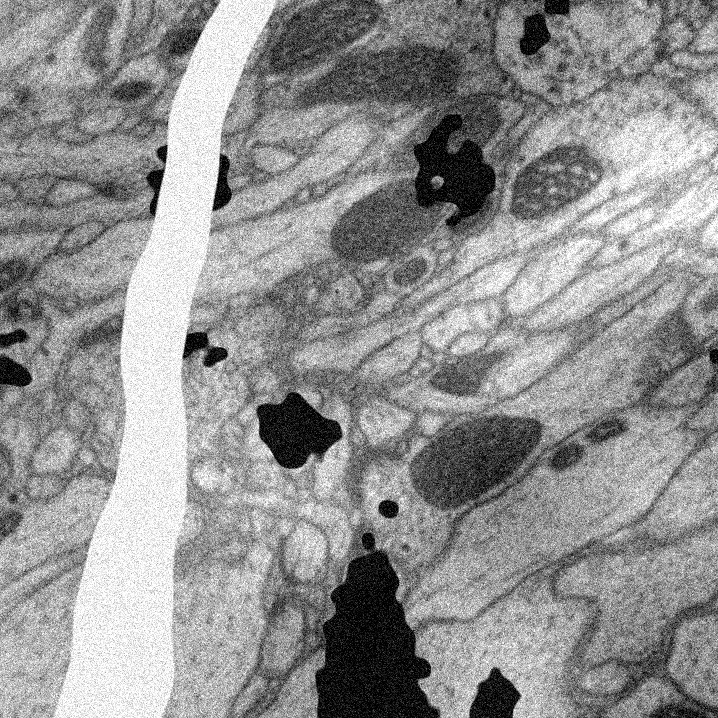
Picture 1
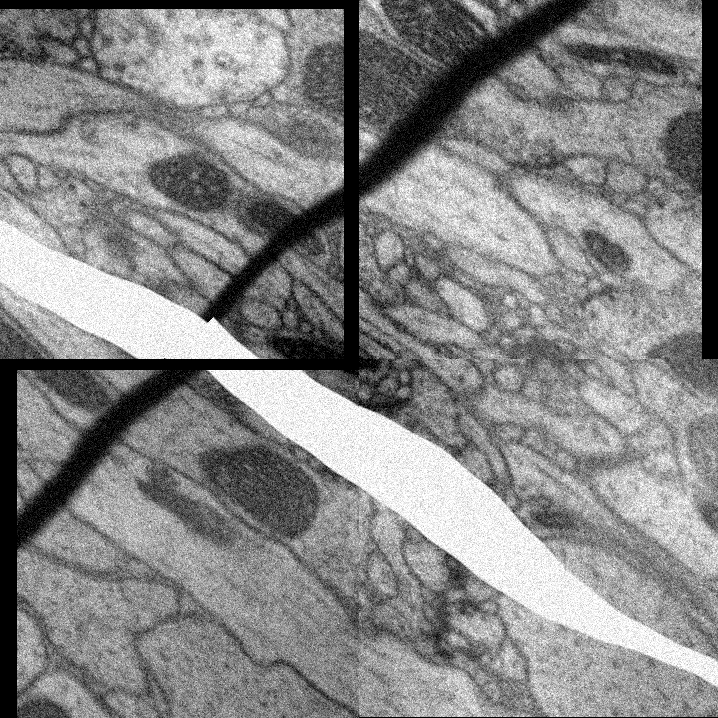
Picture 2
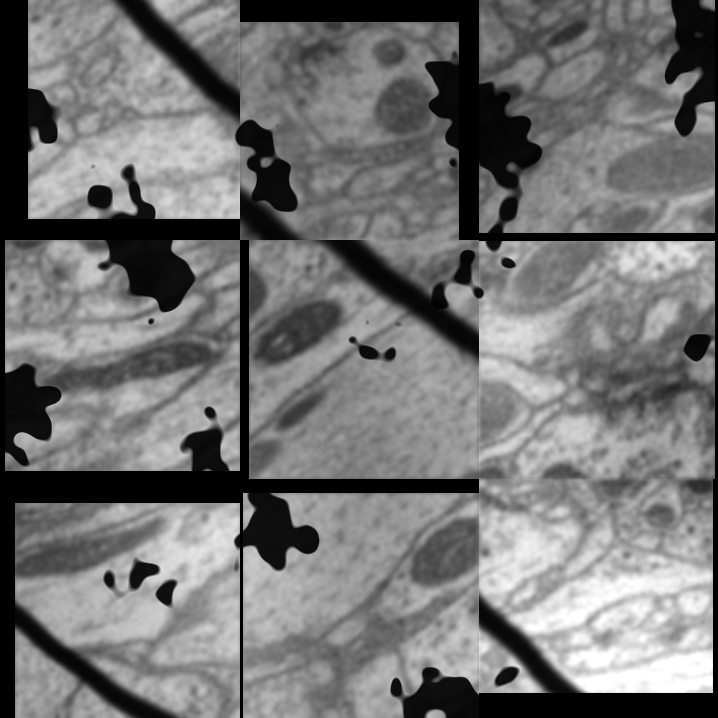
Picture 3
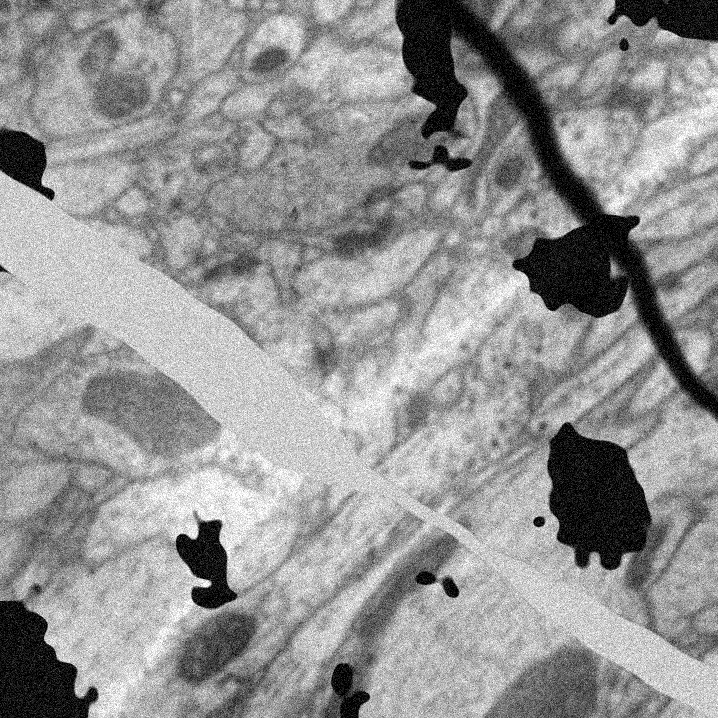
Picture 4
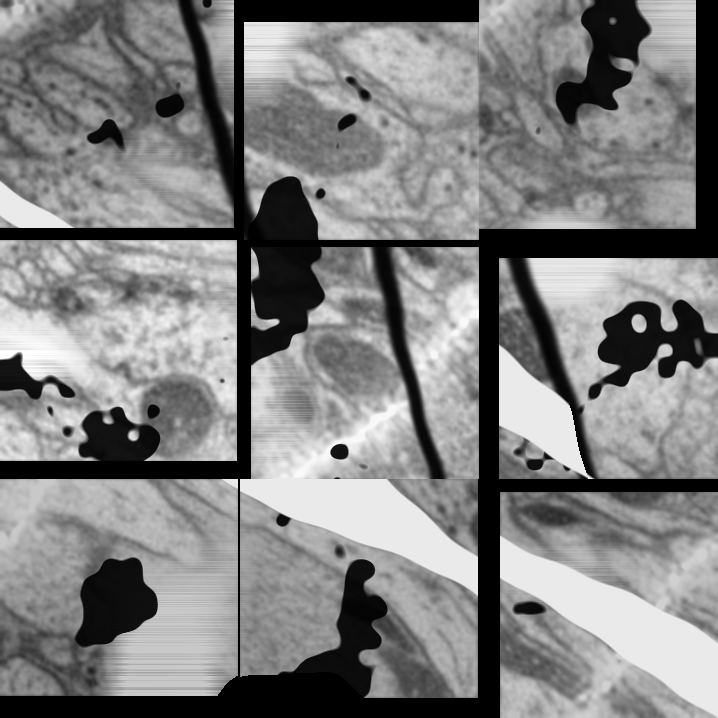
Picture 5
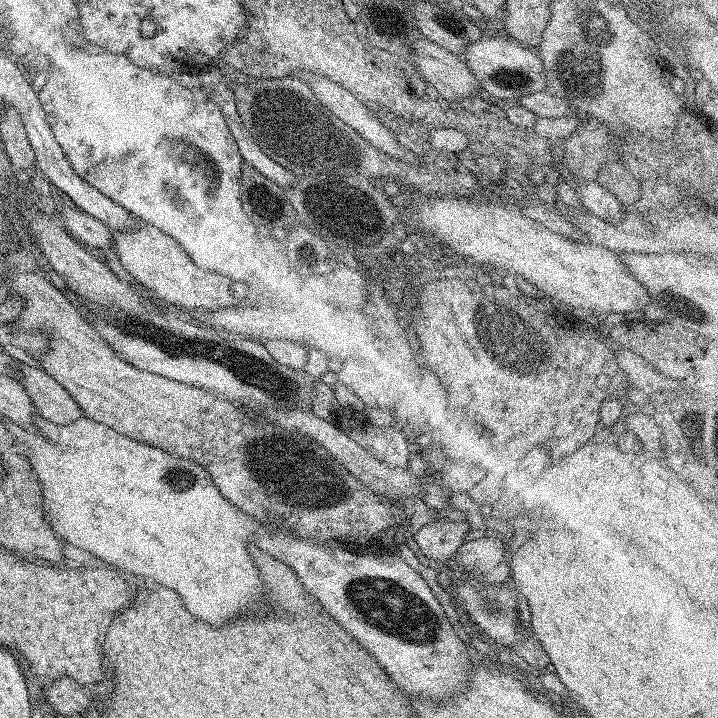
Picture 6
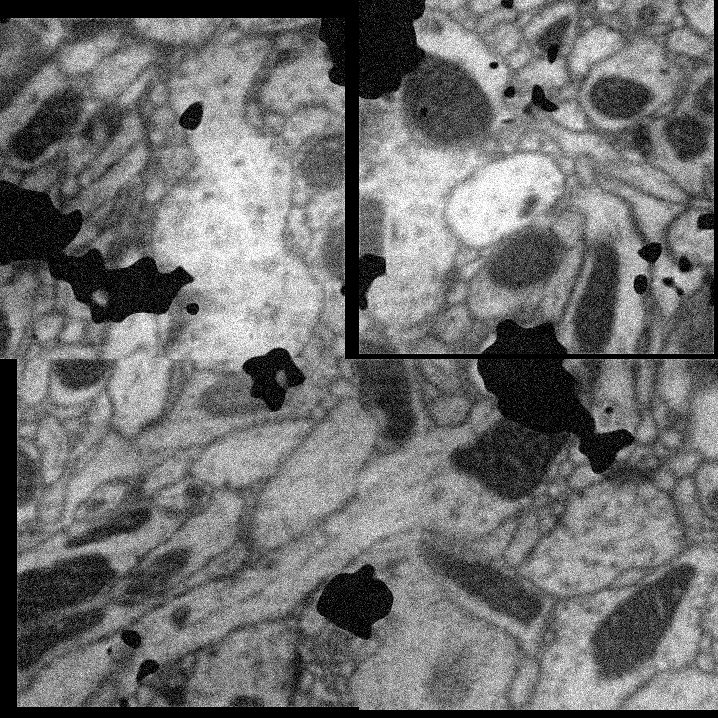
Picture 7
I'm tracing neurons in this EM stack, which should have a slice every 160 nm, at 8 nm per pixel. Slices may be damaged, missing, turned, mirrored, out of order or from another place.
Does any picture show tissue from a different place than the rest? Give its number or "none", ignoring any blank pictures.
7

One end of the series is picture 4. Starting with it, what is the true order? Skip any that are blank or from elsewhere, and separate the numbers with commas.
4, 5, 3, 6, 1, 2

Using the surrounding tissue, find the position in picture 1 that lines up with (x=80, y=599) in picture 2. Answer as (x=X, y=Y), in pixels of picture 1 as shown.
(x=636, y=586)

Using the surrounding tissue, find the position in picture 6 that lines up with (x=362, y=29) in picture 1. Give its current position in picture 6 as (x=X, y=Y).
(x=360, y=17)

